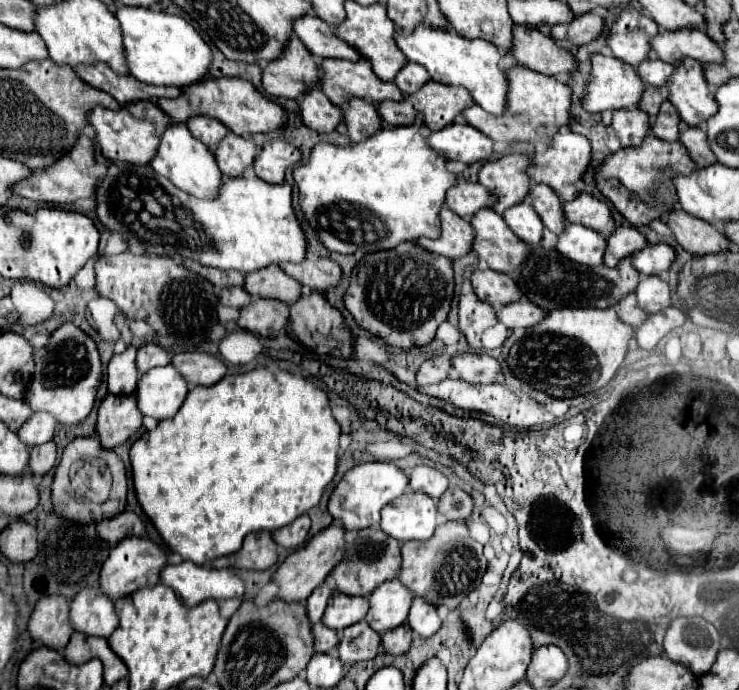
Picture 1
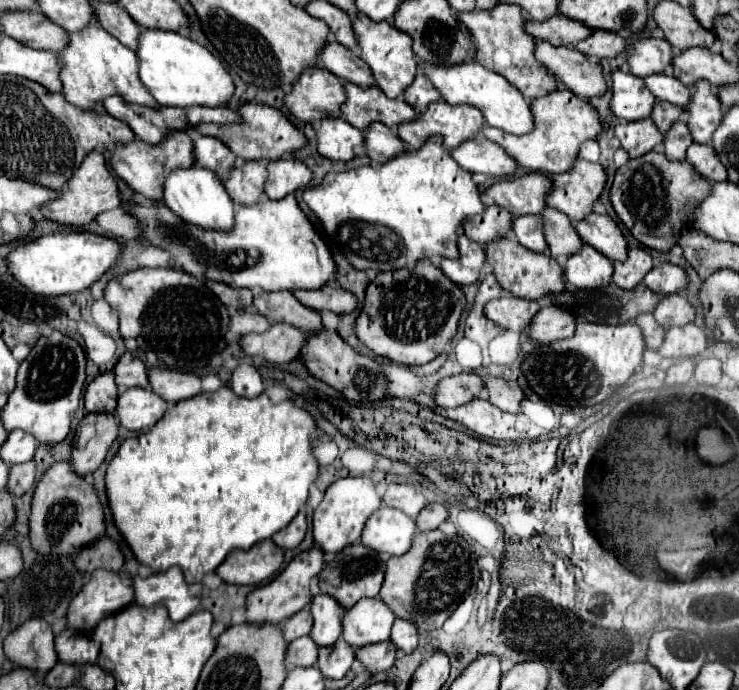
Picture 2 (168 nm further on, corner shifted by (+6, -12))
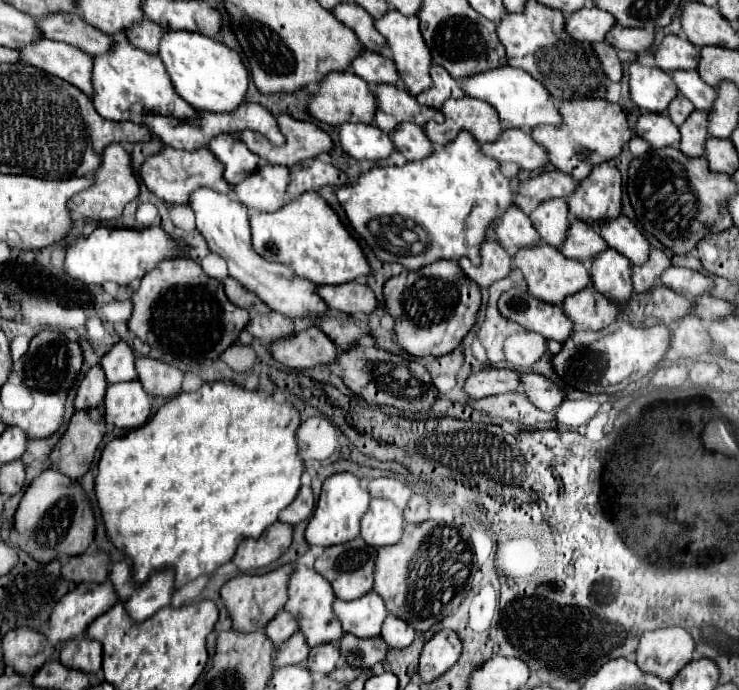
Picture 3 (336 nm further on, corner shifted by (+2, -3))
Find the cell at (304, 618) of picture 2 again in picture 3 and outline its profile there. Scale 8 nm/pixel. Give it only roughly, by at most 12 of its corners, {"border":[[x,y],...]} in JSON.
{"border":[[285,611],[267,623],[265,635],[275,645],[297,631],[295,619]]}

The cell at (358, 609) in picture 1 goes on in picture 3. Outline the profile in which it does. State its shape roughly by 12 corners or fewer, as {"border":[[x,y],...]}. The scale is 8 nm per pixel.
{"border":[[295,565],[283,609],[309,647],[337,643],[341,623],[323,575]]}

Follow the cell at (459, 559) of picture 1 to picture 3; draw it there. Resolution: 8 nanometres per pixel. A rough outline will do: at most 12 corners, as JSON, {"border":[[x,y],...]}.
{"border":[[405,525],[373,591],[427,631],[467,595],[469,529]]}

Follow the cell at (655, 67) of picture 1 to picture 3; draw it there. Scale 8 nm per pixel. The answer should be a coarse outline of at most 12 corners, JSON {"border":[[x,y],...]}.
{"border":[[675,71],[679,93],[699,111],[713,109],[717,91],[697,71]]}

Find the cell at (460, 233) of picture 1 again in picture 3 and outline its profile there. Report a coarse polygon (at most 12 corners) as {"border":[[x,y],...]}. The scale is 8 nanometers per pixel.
{"border":[[495,241],[481,247],[483,263],[459,259],[463,273],[489,289],[511,273],[513,257]]}

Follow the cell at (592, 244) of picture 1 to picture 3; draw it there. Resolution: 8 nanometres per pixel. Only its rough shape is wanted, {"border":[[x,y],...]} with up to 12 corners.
{"border":[[615,249],[591,261],[593,287],[613,301],[633,295],[631,263]]}

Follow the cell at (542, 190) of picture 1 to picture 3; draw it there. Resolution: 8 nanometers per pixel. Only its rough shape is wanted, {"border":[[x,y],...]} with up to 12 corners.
{"border":[[573,219],[561,253],[591,261],[607,249],[587,223]]}

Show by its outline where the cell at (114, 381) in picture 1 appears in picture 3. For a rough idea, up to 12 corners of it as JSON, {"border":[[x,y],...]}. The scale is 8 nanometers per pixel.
{"border":[[91,367],[83,377],[75,409],[97,407],[107,381],[103,369]]}

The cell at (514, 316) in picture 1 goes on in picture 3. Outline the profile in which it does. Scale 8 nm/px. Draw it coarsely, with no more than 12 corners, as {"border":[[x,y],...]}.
{"border":[[587,287],[563,301],[579,329],[599,331],[621,315],[619,303]]}

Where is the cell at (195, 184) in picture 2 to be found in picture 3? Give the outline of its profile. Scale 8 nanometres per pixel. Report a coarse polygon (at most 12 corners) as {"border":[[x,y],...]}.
{"border":[[191,195],[197,229],[229,277],[273,311],[311,323],[329,311],[313,281],[255,255],[247,207]]}

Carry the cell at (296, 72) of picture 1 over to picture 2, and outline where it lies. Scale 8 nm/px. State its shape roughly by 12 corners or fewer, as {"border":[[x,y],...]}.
{"border":[[319,66],[283,104],[303,122],[339,116],[343,82]]}

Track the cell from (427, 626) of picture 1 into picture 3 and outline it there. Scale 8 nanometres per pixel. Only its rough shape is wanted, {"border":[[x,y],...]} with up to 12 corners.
{"border":[[387,615],[381,637],[389,647],[403,649],[415,639],[413,627]]}

